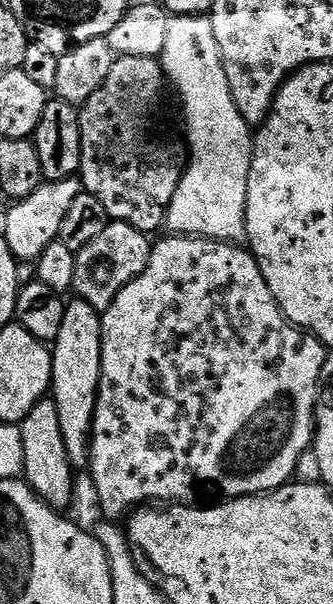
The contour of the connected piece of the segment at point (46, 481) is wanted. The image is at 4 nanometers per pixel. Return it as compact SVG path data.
M50 397L42 398L19 423L24 458L23 478L47 507L65 509L72 503L72 474L74 468L62 441L62 421L58 421L58 405Z

